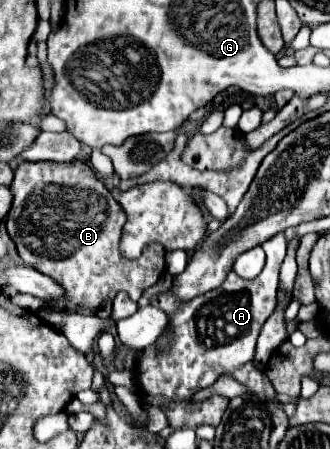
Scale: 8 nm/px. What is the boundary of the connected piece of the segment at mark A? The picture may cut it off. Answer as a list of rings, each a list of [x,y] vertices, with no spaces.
[[[277,233],[275,237],[265,241],[263,249],[266,254],[265,267],[261,275],[251,281],[239,279],[239,275],[231,271],[221,287],[205,295],[199,295],[189,303],[175,303],[171,291],[161,293],[151,301],[151,305],[157,305],[167,313],[169,327],[175,335],[175,343],[173,349],[167,353],[157,353],[157,347],[153,345],[145,347],[139,353],[135,379],[143,389],[143,403],[149,407],[149,431],[159,433],[167,427],[167,417],[159,407],[161,399],[189,399],[199,389],[213,385],[221,373],[235,371],[253,359],[259,331],[277,305],[279,265],[282,264],[287,251],[287,241],[283,233]]]

